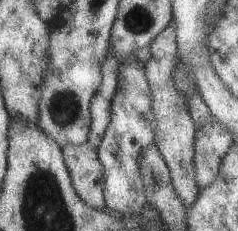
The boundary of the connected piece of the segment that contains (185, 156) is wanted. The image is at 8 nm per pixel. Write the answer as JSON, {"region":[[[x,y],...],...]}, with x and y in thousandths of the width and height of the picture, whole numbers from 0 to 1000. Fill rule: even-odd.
{"region":[[[727,87],[634,173],[613,212],[622,229],[613,229],[601,264],[601,303],[609,303],[609,351],[626,390],[630,494],[647,541],[643,619],[714,749],[718,801],[739,848],[782,900],[819,870],[836,823],[815,788],[807,719],[807,619],[819,541],[782,476],[769,416],[739,390],[731,342],[718,338],[718,320],[735,303],[735,268],[744,268]]]}

